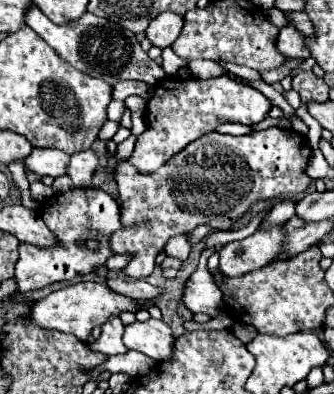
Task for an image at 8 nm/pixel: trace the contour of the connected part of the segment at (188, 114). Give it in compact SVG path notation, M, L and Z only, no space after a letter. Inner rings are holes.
M231 75L213 79L191 77L187 81L167 77L155 87L155 95L147 103L147 131L139 135L135 151L129 157L129 163L143 173L151 173L159 169L163 163L167 163L187 143L199 139L209 131L215 131L219 125L255 125L265 119L269 109L271 101L261 91L249 87L245 81Z

